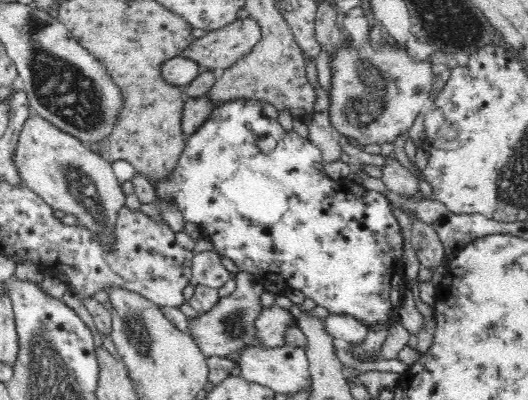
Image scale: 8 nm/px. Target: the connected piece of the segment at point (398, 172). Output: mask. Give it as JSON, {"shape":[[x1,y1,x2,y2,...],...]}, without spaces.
{"shape":[[392,159,382,169,382,180,393,195,406,198,421,197,419,181,399,161]]}

